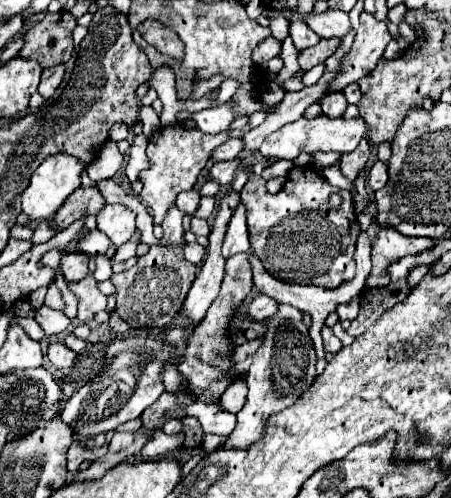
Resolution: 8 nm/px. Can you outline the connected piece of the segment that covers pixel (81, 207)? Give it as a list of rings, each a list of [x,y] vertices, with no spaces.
[[[96,186],[94,188],[78,188],[74,194],[68,196],[68,200],[62,204],[62,208],[52,216],[50,228],[54,232],[60,232],[84,214],[96,216],[102,210],[102,206],[104,206],[104,198]]]

